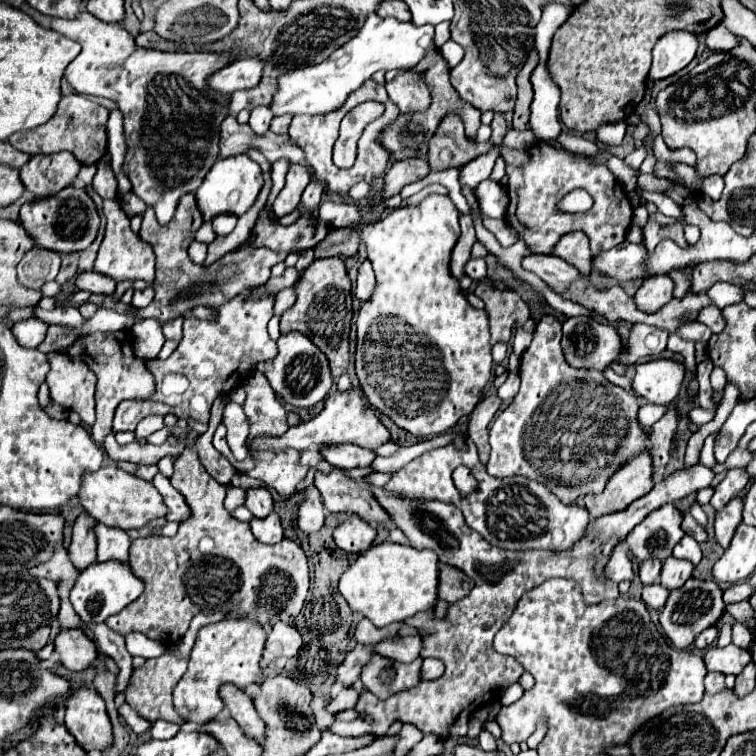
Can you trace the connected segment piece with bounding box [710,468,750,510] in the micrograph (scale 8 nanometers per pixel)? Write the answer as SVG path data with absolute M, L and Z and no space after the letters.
M744 468L728 470L726 478L716 486L714 496L710 500L714 510L722 510L722 506L726 506L734 496L738 496L748 486L748 480L750 480L750 476Z

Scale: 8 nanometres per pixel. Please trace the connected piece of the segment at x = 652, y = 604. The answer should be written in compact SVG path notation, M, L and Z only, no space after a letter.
M650 584L650 586L644 586L642 590L642 600L648 608L654 608L654 610L660 610L664 608L666 600L668 600L668 590L662 586L662 584Z

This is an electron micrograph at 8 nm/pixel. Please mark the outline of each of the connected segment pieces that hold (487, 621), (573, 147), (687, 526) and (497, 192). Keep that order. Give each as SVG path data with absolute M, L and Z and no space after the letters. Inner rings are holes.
M702 464L672 472L664 480L656 482L648 494L632 502L626 510L618 514L606 514L590 522L586 538L578 542L574 550L566 550L566 552L500 550L496 546L490 546L478 532L470 530L468 524L464 522L462 512L456 506L450 506L438 500L410 502L404 498L396 498L394 494L386 494L382 488L372 488L382 508L392 516L394 524L408 536L410 546L418 550L424 550L424 548L434 550L440 562L460 568L476 582L476 586L462 602L450 604L448 614L440 620L432 616L434 608L406 620L406 624L416 626L424 632L422 634L424 648L420 656L442 658L442 662L446 662L446 672L438 680L422 680L418 686L396 692L386 700L378 700L372 692L364 690L358 700L358 712L370 716L372 722L366 722L362 716L358 716L352 722L336 722L332 730L338 734L346 734L346 736L362 736L366 732L382 736L388 732L394 720L402 720L402 722L410 722L418 726L424 734L434 732L440 736L466 736L468 714L476 712L478 708L488 706L494 700L500 700L504 690L512 686L514 682L518 682L518 678L524 672L524 668L512 656L498 654L492 648L494 634L508 622L522 594L540 586L548 578L572 578L580 584L582 596L588 604L600 604L604 600L620 598L618 584L606 580L606 576L602 574L602 564L600 566L592 564L592 558L590 558L592 550L610 550L614 542L624 540L626 534L638 522L642 522L652 510L668 502L680 500L688 496L690 492L710 486L714 476L716 474Z
M564 131L556 139L566 150L573 153L585 155L595 155L599 153L599 148L595 142L584 139L583 137L573 136Z
M684 514L682 530L684 530L688 536L692 536L694 540L698 540L698 542L704 542L704 540L706 540L706 530L692 518L692 514Z
M482 180L476 188L474 188L478 206L482 210L482 214L490 216L490 218L504 218L506 214L506 206L508 206L508 194L504 192L504 188L494 182L494 180Z

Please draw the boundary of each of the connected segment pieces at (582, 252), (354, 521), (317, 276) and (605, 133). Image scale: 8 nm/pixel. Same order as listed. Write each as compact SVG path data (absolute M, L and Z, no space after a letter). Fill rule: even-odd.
M568 232L564 234L558 244L552 250L554 256L566 258L566 262L574 262L576 266L582 266L582 270L586 270L586 274L590 272L590 242L588 236L584 232Z
M350 516L344 524L334 530L336 544L346 552L364 552L372 546L374 538L376 530L358 516Z
M340 256L332 258L318 258L314 260L294 284L296 290L296 304L286 310L280 318L280 332L288 334L298 330L306 334L330 360L330 370L334 378L338 378L348 362L348 334L350 334L350 320L352 320L352 296L350 296L350 278L346 272L346 262Z
M614 122L614 124L606 124L598 130L598 138L604 144L620 144L622 138L626 134L626 122Z

